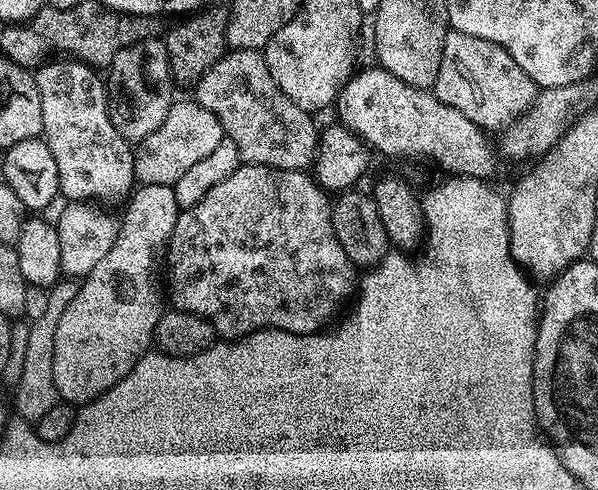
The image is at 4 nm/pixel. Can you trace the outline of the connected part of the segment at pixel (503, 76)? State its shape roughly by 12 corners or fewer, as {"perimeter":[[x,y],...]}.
{"perimeter":[[449,30],[434,93],[493,133],[538,88],[502,45]]}

